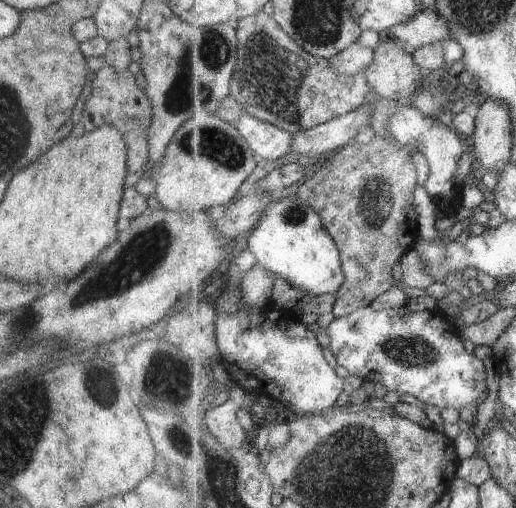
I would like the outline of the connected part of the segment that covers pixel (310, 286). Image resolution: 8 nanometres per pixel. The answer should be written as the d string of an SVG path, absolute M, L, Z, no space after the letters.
M298 194L272 202L253 230L248 245L257 264L264 266L269 273L284 278L284 282L288 280L307 298L336 295L343 288L345 275L340 250L327 228L324 228L320 214L310 204L304 204Z

